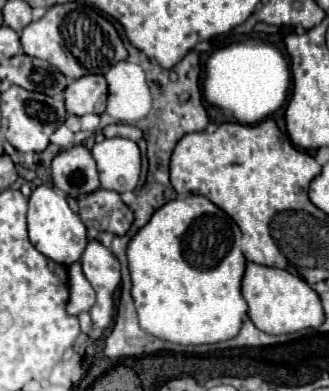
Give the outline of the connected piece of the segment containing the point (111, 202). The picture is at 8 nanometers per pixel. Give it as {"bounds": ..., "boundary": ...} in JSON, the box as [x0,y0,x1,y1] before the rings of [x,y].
{"bounds":[78,189,134,235],"boundary":[[[98,189],[86,197],[78,197],[78,207],[82,223],[96,231],[126,235],[134,223],[134,211],[122,203],[116,191]]]}

